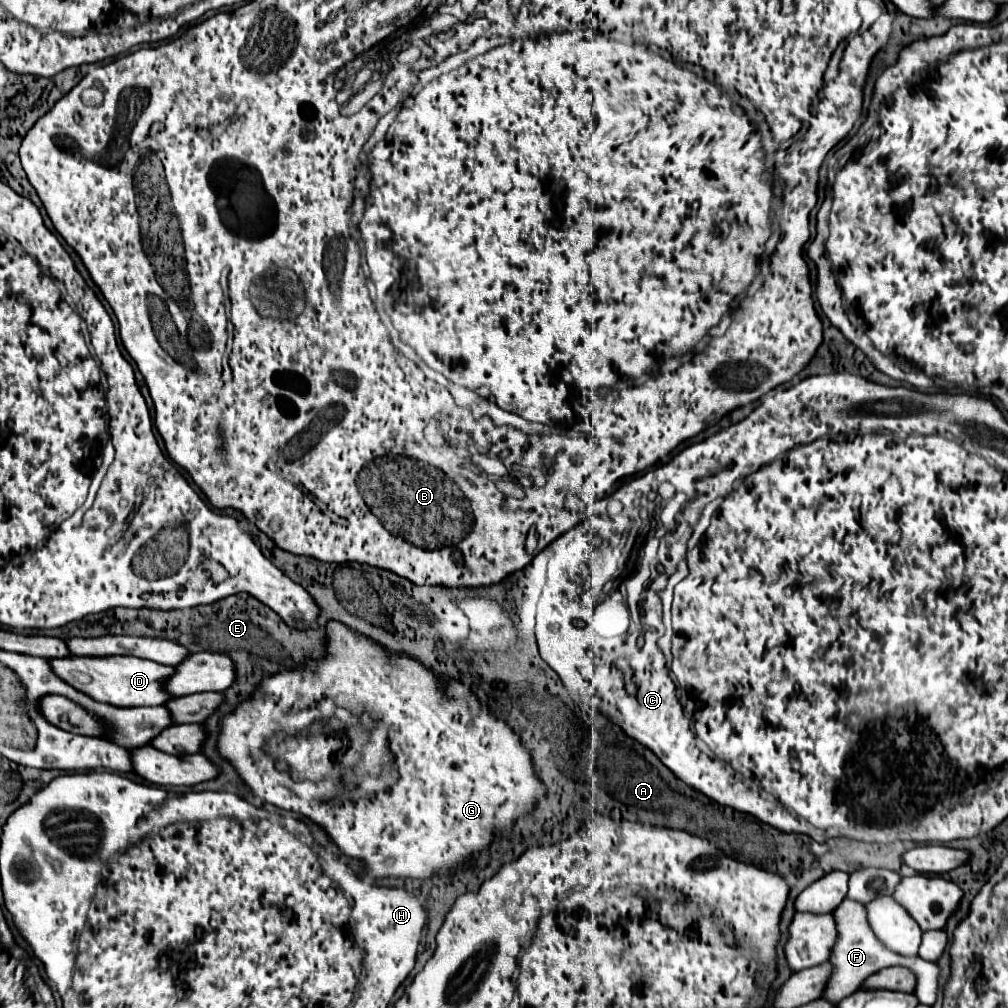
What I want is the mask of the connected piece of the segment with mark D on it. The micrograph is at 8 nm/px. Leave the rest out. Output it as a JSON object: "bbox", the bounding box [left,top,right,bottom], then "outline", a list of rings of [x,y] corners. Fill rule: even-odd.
{"bbox":[51,656,175,706],"outline":[[[109,656],[109,658],[55,658],[51,666],[59,678],[63,678],[73,688],[89,694],[99,702],[107,702],[113,706],[163,706],[173,696],[165,690],[165,680],[171,678],[175,672],[171,666],[155,664],[151,660],[135,658],[135,656]],[[73,672],[83,672],[91,678],[89,684],[81,684],[73,678]]]}

